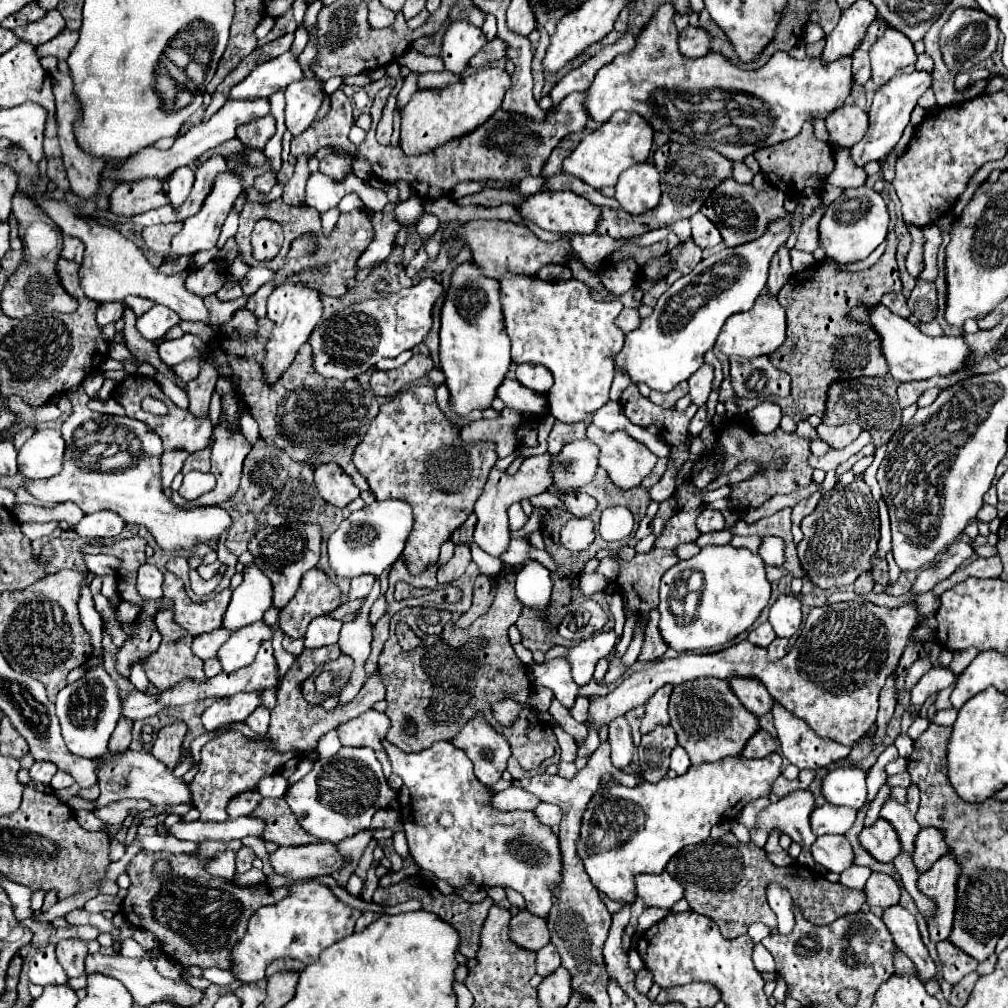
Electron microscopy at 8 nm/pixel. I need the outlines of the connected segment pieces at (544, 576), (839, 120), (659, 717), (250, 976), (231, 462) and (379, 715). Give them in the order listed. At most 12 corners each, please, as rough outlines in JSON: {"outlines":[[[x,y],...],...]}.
{"outlines":[[[527,560],[517,574],[517,598],[545,612],[551,596],[549,570]],[[859,106],[829,114],[829,142],[851,148],[865,136],[869,116]],[[663,686],[645,708],[641,734],[669,724],[667,704],[673,686]],[[311,880],[259,908],[233,948],[241,984],[277,958],[313,964],[361,910]],[[221,416],[213,430],[213,492],[185,506],[219,506],[239,488],[251,446]],[[365,714],[337,728],[343,746],[369,746],[389,778],[391,764],[381,744],[389,718]]]}

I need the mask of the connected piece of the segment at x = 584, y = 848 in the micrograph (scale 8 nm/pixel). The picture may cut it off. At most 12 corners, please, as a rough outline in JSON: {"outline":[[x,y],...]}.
{"outline":[[735,756],[637,788],[599,788],[577,856],[631,904],[737,804],[769,796],[781,756]]}

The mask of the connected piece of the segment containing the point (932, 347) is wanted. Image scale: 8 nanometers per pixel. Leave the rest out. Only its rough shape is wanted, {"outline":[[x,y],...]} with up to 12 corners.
{"outline":[[883,304],[855,308],[899,382],[967,368],[963,336],[931,338]]}

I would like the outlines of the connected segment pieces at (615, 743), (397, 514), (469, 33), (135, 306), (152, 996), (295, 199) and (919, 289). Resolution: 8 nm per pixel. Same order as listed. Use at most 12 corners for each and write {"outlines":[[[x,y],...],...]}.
{"outlines":[[[623,716],[611,720],[607,742],[615,768],[631,762],[635,746]],[[375,500],[329,538],[339,578],[381,576],[413,526],[405,500]],[[467,20],[449,24],[439,58],[461,74],[487,44],[481,28]],[[127,296],[124,301],[137,318],[155,306],[138,296]],[[87,954],[85,972],[119,980],[135,1004],[167,996],[195,1006],[203,992],[163,978],[151,960]],[[297,156],[295,172],[289,178],[283,200],[305,204],[305,182],[311,156]],[[917,280],[907,304],[919,322],[937,316],[935,284]]]}

